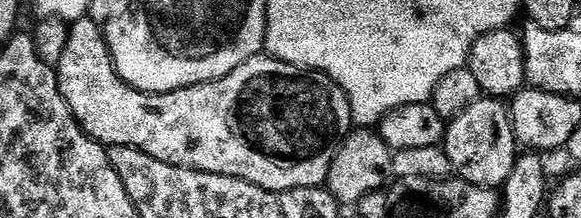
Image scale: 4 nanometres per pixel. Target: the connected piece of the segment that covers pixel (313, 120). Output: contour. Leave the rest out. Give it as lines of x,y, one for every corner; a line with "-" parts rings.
90,18
76,20
70,25
65,54
57,71
65,102
73,110
83,132
98,144
107,148
129,146
149,154
149,158
157,158
157,162
232,176
261,186
266,192
282,194
298,188
324,187
336,154
353,131
349,98
341,86
327,76
297,70
267,54
246,60
225,78
208,84
160,94
139,92
130,88
115,71
107,37
103,35
102,27

